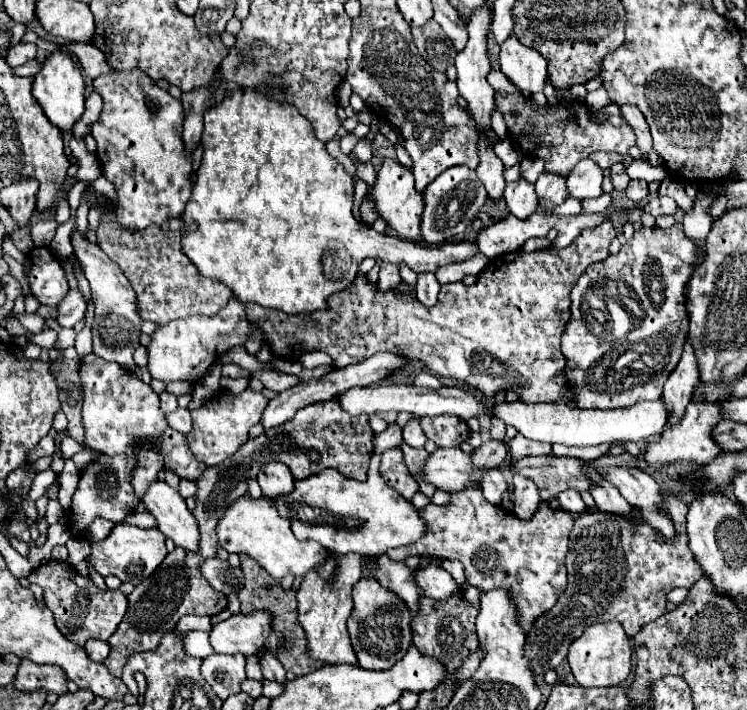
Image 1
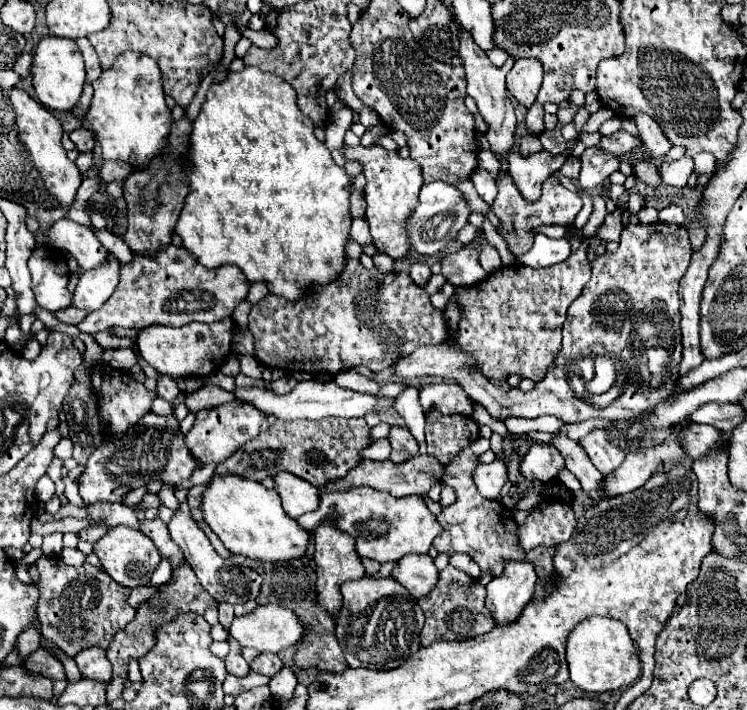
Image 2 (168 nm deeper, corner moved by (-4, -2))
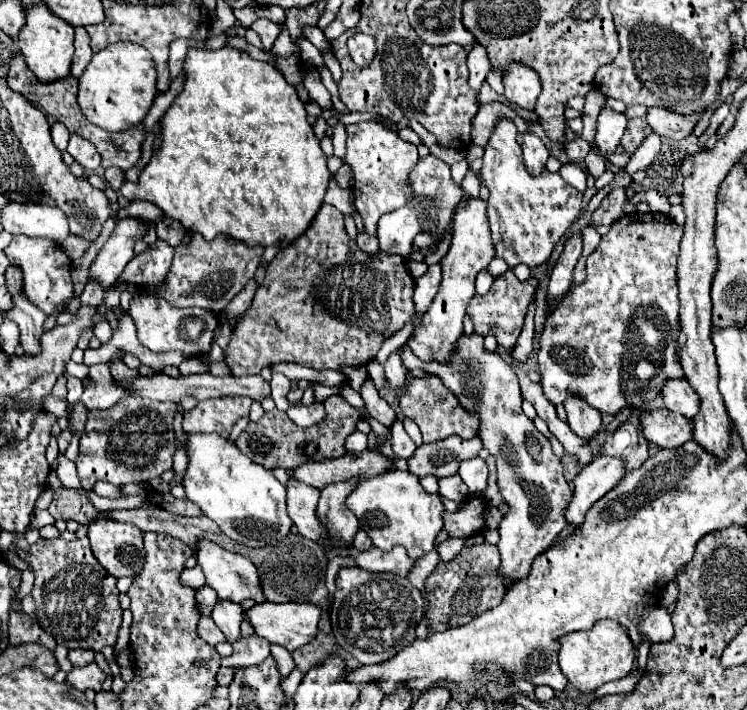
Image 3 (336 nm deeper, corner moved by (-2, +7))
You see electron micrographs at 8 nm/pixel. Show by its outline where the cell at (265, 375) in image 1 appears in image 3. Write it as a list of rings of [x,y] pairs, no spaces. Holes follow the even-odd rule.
[[[273,372],[273,378],[271,378],[271,398],[275,400],[275,406],[279,410],[287,410],[289,408],[289,400],[287,400],[287,394],[291,390],[291,380],[285,376],[285,374],[279,374],[279,372]]]

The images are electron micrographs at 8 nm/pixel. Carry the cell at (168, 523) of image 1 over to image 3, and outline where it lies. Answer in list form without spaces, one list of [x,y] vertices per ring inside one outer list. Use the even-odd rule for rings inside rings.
[[[197,538],[197,566],[201,566],[207,586],[211,586],[219,598],[231,600],[231,602],[241,602],[245,598],[253,598],[255,602],[265,602],[265,596],[263,596],[261,584],[259,584],[259,572],[249,558],[227,552],[207,538]]]

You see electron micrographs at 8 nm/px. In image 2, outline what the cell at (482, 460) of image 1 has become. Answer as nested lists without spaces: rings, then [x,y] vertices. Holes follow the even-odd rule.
[[[467,445],[459,455],[455,455],[455,459],[451,459],[451,463],[445,465],[443,471],[443,483],[447,483],[449,487],[455,489],[457,493],[457,501],[451,507],[443,507],[441,515],[437,517],[437,521],[443,525],[443,533],[433,541],[433,547],[439,553],[467,553],[471,555],[481,571],[491,571],[493,575],[501,575],[503,571],[503,563],[507,559],[531,559],[535,563],[535,571],[537,571],[537,591],[535,597],[545,595],[545,589],[549,587],[549,583],[553,583],[553,553],[555,549],[551,547],[537,547],[531,553],[521,551],[519,543],[517,543],[517,529],[515,529],[515,521],[509,509],[505,509],[499,501],[489,501],[483,499],[479,495],[479,491],[475,489],[473,483],[473,469],[475,469],[475,461],[473,461],[473,445]]]

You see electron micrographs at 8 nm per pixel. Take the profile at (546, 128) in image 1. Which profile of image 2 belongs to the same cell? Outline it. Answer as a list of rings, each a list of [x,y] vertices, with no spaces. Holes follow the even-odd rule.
[[[621,129],[621,131],[617,131],[617,133],[611,135],[611,137],[603,137],[601,143],[599,143],[599,147],[605,149],[605,151],[611,151],[611,153],[615,153],[615,155],[625,155],[625,153],[629,153],[629,151],[641,147],[641,141]]]

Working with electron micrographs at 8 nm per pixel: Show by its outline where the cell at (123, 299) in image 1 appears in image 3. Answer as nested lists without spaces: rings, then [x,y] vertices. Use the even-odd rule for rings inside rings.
[[[11,202],[1,210],[1,224],[11,234],[49,238],[57,244],[63,244],[71,234],[65,214],[53,206],[41,204]]]

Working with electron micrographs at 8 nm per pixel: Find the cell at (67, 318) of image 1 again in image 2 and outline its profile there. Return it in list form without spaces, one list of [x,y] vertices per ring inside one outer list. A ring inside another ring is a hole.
[[[111,255],[111,263],[103,263],[103,267],[95,267],[93,271],[83,271],[73,295],[73,305],[87,311],[97,311],[115,291],[119,283],[121,261]]]

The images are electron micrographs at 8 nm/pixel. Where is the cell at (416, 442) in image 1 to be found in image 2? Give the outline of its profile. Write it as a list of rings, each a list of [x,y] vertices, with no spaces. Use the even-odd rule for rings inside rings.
[[[407,385],[397,397],[395,397],[395,411],[405,419],[407,429],[413,433],[413,437],[423,443],[425,441],[425,413],[419,407],[419,391],[411,385]]]

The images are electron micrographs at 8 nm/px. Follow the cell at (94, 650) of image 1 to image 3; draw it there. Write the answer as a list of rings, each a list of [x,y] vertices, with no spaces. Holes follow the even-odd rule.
[[[77,648],[77,650],[69,650],[69,660],[73,666],[81,668],[87,666],[95,660],[95,652],[93,650],[85,650],[85,648]]]

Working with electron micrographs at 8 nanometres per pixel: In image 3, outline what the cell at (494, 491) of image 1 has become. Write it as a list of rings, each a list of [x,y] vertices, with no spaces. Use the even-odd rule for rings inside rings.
[[[473,458],[473,460],[465,460],[459,466],[459,476],[463,478],[463,482],[467,484],[471,494],[481,494],[487,488],[487,480],[489,480],[489,468],[485,464],[483,458]]]

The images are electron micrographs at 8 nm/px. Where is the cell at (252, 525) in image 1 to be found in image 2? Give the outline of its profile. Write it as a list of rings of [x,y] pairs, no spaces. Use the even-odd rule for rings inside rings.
[[[213,475],[201,499],[203,521],[217,533],[231,553],[257,561],[289,561],[307,551],[309,535],[281,507],[279,493],[239,475]]]

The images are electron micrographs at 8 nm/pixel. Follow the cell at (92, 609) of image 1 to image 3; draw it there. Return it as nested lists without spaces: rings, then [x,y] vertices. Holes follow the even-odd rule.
[[[41,538],[31,546],[27,556],[29,566],[35,572],[33,600],[35,614],[41,628],[51,634],[57,644],[65,648],[89,648],[99,652],[103,646],[115,646],[121,626],[121,604],[117,578],[107,574],[91,552],[89,538],[67,542],[61,538]]]

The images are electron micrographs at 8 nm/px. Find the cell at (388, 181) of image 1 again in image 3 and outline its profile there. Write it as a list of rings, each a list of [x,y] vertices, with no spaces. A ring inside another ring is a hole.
[[[359,122],[347,126],[345,162],[355,174],[353,206],[361,214],[365,232],[369,236],[377,236],[377,222],[383,214],[401,208],[413,196],[409,176],[417,166],[417,160],[417,146],[401,140],[397,132],[383,128],[379,122]]]

